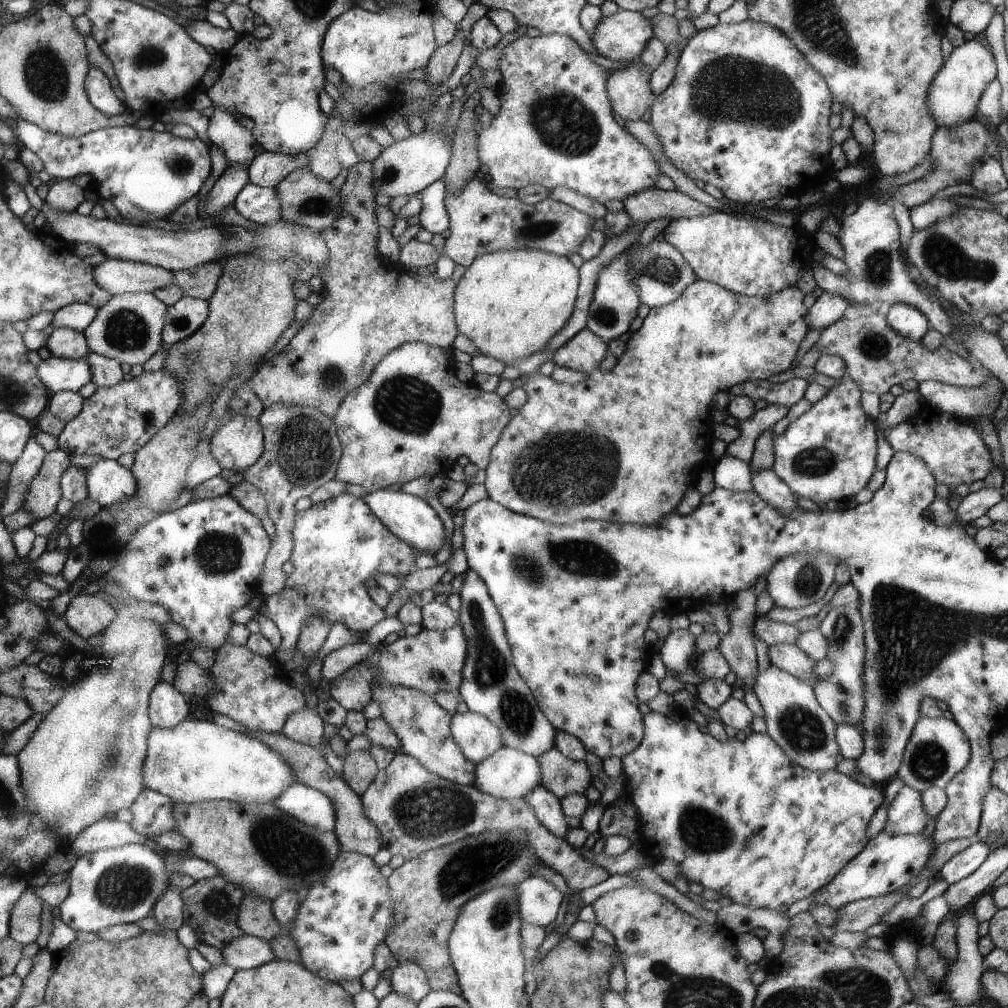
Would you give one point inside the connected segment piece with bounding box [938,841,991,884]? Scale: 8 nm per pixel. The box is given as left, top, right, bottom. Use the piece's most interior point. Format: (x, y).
(961, 864)

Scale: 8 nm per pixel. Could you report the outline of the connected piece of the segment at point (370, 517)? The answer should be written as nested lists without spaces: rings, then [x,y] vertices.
[[[341,493],[324,501],[311,503],[311,506],[306,510],[297,511],[296,523],[294,524],[292,534],[292,552],[289,558],[293,565],[293,572],[286,575],[284,587],[279,592],[270,594],[268,597],[265,596],[265,598],[263,598],[263,604],[265,605],[265,608],[267,608],[267,618],[275,624],[280,632],[280,644],[276,650],[294,651],[295,642],[297,642],[297,636],[299,634],[299,628],[301,628],[301,622],[303,622],[303,620],[305,620],[308,616],[319,616],[319,618],[323,616],[323,618],[327,618],[331,625],[333,622],[338,620],[349,630],[369,630],[374,624],[377,624],[379,620],[383,620],[383,618],[386,617],[385,612],[383,612],[383,609],[380,606],[377,606],[376,601],[372,600],[371,596],[369,596],[369,590],[367,590],[367,588],[373,583],[374,579],[372,576],[375,572],[391,574],[391,576],[395,576],[401,580],[405,574],[414,570],[416,567],[413,560],[417,555],[413,556],[413,554],[411,554],[411,550],[412,548],[408,544],[405,544],[405,541],[402,541],[399,537],[396,537],[392,532],[388,531],[385,524],[383,524],[381,520],[372,512],[372,509],[368,507],[368,504],[365,504],[363,499],[356,498],[349,493]]]

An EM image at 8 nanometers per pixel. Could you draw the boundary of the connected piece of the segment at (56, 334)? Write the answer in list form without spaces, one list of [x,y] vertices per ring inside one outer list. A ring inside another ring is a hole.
[[[67,327],[54,329],[45,347],[51,356],[68,359],[85,359],[92,351],[84,332]]]

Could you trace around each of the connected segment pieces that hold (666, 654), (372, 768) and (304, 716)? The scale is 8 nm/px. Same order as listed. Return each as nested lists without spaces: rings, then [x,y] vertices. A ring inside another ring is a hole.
[[[673,629],[663,639],[663,645],[658,652],[666,670],[684,672],[694,666],[694,642],[687,629]]]
[[[354,750],[343,758],[341,776],[356,795],[361,795],[375,778],[378,768],[369,750]]]
[[[305,707],[289,715],[280,732],[296,743],[319,747],[323,736],[323,720],[317,711]]]

